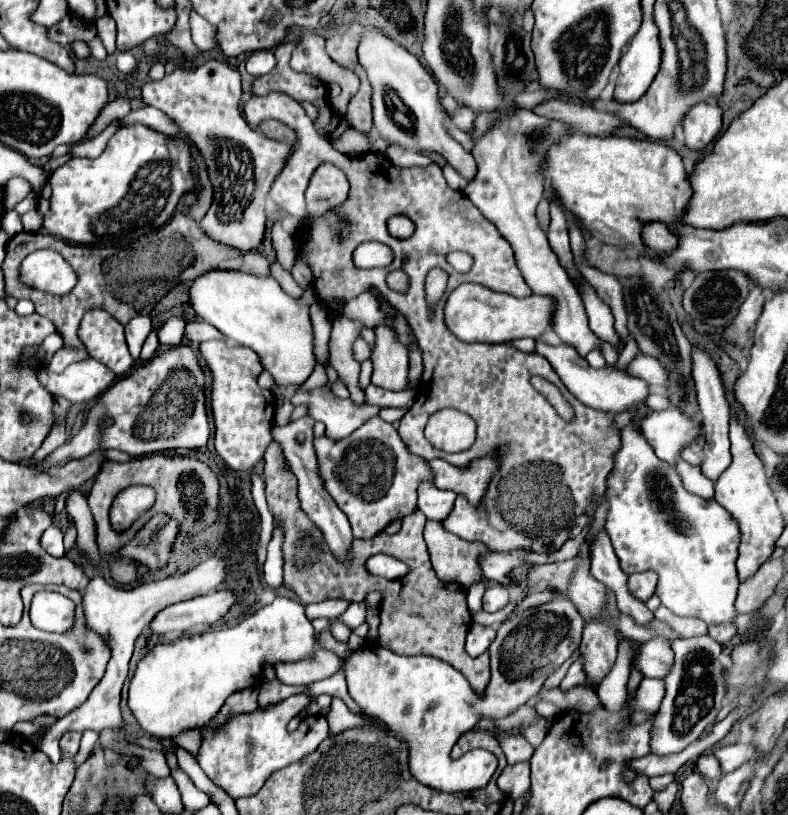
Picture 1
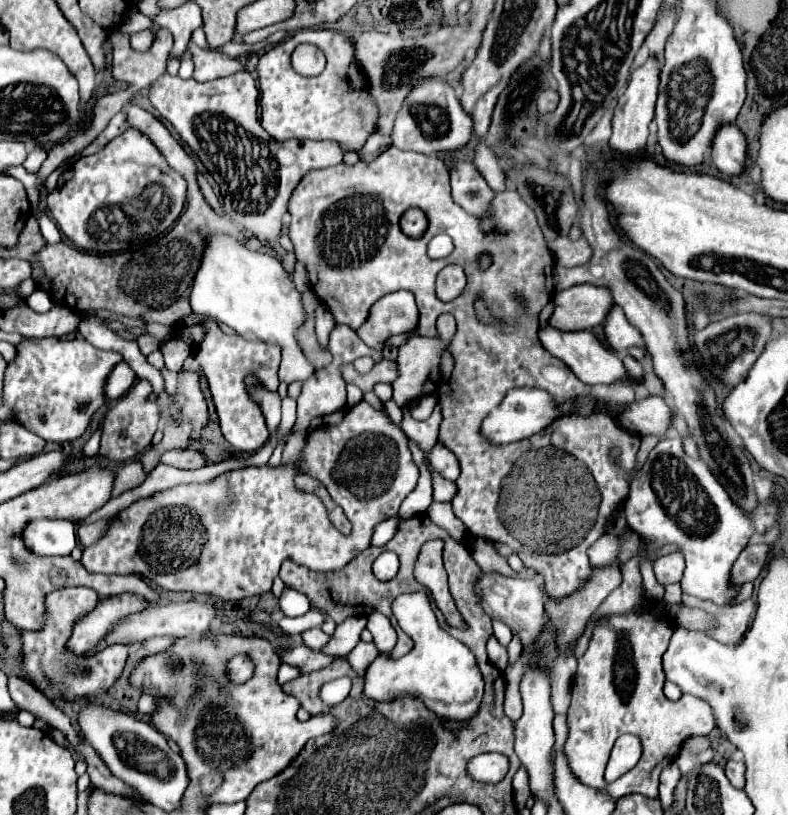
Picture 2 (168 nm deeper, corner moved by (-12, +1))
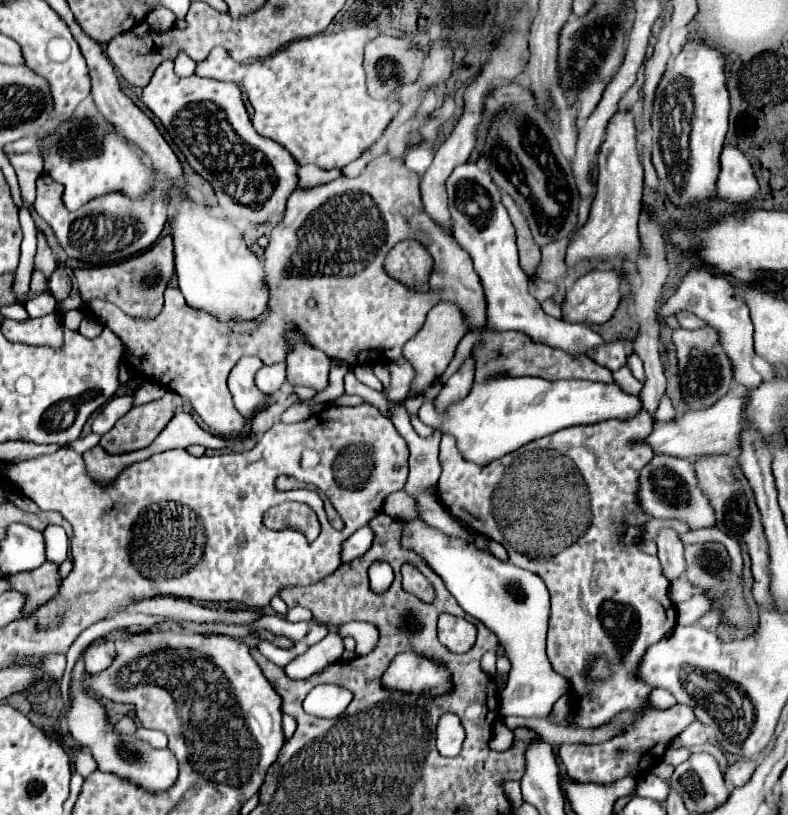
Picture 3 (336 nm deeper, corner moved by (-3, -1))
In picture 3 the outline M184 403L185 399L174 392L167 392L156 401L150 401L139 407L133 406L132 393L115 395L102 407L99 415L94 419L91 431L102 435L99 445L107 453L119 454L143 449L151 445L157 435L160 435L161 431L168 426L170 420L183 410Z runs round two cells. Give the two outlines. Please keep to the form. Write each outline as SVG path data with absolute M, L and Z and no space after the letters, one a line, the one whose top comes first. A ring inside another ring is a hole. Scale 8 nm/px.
M129 392L125 395L113 396L113 398L102 407L96 419L94 419L91 431L99 435L104 435L104 433L107 433L107 431L115 425L116 421L118 421L121 416L124 416L131 408L133 408L132 393Z
M167 392L164 396L156 399L156 401L150 401L145 405L139 407L133 406L121 416L115 425L102 435L99 442L107 453L127 453L127 451L135 451L135 449L143 449L151 445L152 441L160 435L161 431L168 426L170 420L177 415L178 412L183 410L185 399L178 393Z

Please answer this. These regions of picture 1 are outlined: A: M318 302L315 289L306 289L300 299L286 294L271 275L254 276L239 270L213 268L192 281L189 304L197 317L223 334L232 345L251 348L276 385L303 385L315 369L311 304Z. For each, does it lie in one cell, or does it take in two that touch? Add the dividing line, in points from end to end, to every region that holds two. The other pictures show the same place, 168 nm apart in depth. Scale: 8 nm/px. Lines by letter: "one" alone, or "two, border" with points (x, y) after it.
A: one

